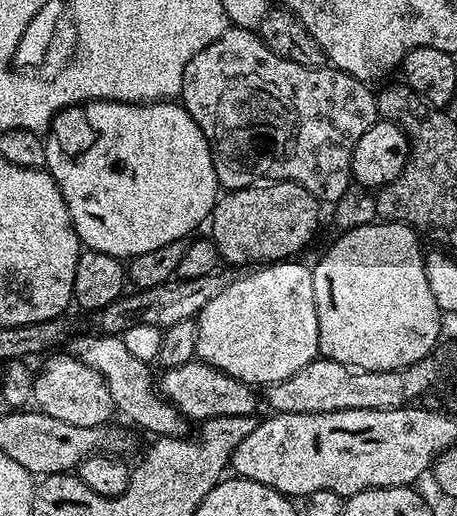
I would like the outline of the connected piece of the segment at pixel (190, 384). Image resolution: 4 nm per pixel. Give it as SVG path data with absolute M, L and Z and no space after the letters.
M198 358L176 368L168 368L162 375L162 395L170 400L172 406L188 421L202 422L209 418L221 418L229 414L250 416L256 411L254 409L256 389L252 385L234 380L221 369L209 366Z

